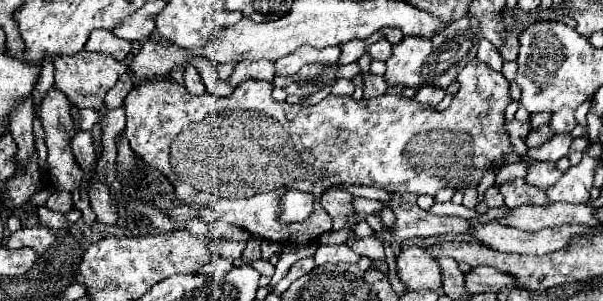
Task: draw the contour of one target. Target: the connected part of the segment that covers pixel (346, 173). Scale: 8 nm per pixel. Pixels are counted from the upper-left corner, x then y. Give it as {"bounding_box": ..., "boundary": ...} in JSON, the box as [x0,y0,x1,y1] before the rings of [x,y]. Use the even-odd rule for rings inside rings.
{"bounding_box":[124,58,513,244],"boundary":[[[477,58],[471,60],[459,72],[457,82],[459,82],[459,92],[453,96],[449,108],[443,110],[443,112],[435,112],[435,110],[431,110],[427,106],[421,106],[419,102],[413,102],[413,98],[403,98],[403,96],[393,96],[393,94],[383,94],[383,96],[377,96],[377,98],[371,98],[371,100],[359,100],[359,102],[355,102],[351,96],[333,96],[333,94],[329,94],[317,106],[309,106],[309,108],[303,108],[299,104],[293,104],[291,106],[287,102],[275,102],[271,98],[273,86],[269,82],[263,82],[263,80],[247,80],[247,82],[239,84],[229,98],[217,98],[217,96],[213,96],[209,92],[203,94],[203,96],[191,96],[185,90],[185,86],[179,86],[173,80],[165,78],[165,80],[153,80],[153,82],[139,84],[139,86],[135,86],[129,92],[129,96],[124,100],[126,113],[125,136],[129,140],[129,144],[131,144],[131,150],[143,162],[147,162],[149,166],[153,166],[155,170],[159,170],[159,172],[163,172],[167,176],[167,180],[173,184],[175,198],[179,198],[187,206],[191,206],[191,204],[195,204],[195,206],[209,206],[209,208],[213,208],[217,217],[223,220],[223,222],[229,222],[229,224],[239,226],[239,228],[245,228],[249,234],[259,236],[259,238],[269,240],[269,242],[279,242],[279,244],[311,244],[321,234],[325,234],[325,232],[331,230],[331,218],[329,218],[329,214],[323,210],[323,206],[319,202],[321,194],[329,186],[335,186],[335,184],[361,184],[361,186],[377,186],[377,188],[383,188],[387,192],[413,192],[417,196],[419,194],[435,196],[437,190],[447,188],[447,186],[449,188],[457,188],[457,190],[459,188],[477,186],[481,182],[483,174],[489,168],[503,166],[501,164],[501,158],[505,154],[513,152],[513,144],[511,144],[511,140],[509,140],[509,136],[505,132],[505,116],[503,116],[507,104],[511,102],[509,82],[505,80],[505,76],[501,72],[491,70],[487,64],[483,64]],[[287,190],[299,190],[299,192],[313,194],[313,198],[315,198],[315,202],[313,202],[313,214],[305,222],[299,222],[299,224],[281,224],[281,222],[277,222],[277,216],[279,216],[279,198]]]}

